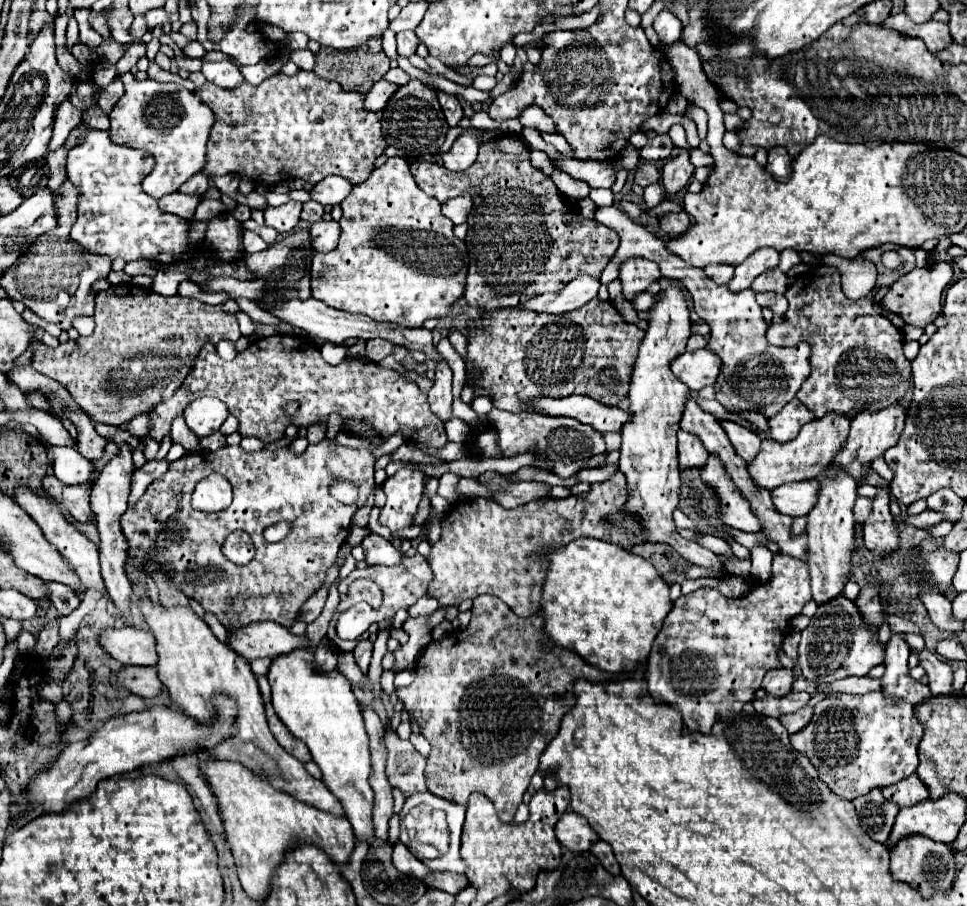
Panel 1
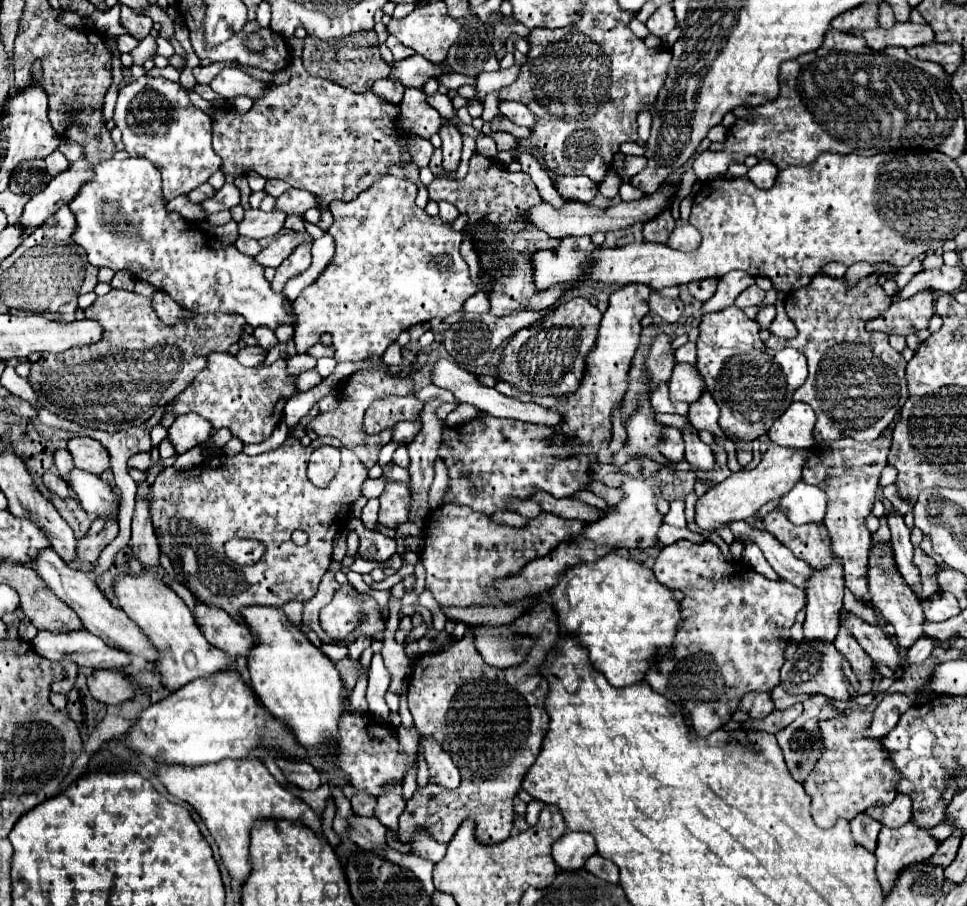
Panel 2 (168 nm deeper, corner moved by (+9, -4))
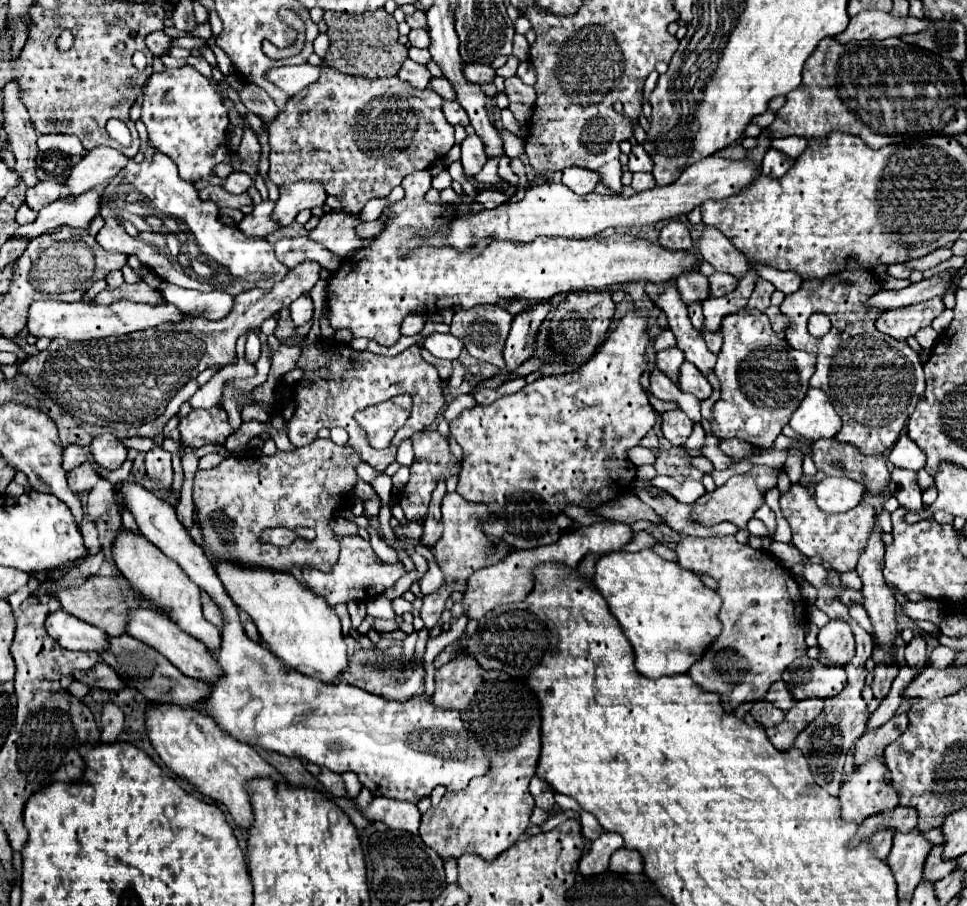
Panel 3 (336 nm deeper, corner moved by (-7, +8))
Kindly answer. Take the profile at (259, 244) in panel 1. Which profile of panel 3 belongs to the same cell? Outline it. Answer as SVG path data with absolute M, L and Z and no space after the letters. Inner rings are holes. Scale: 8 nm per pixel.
M298 237L298 239L280 239L274 243L276 257L282 265L288 269L294 269L302 261L318 261L324 269L336 273L340 269L340 263L344 261L342 257L332 255L326 247L320 247L308 237Z

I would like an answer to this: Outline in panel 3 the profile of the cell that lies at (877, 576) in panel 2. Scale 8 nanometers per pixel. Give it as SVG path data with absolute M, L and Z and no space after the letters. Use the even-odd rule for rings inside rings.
M914 637L908 645L906 645L906 655L904 655L904 663L912 669L916 669L918 673L928 665L928 657L926 657L926 643L922 637Z

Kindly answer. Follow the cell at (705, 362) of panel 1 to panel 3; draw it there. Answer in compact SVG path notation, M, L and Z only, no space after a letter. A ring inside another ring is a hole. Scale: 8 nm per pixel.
M684 361L680 365L680 375L678 375L678 389L684 393L696 395L700 401L708 399L712 395L712 387L706 381L706 377L696 369L696 365Z

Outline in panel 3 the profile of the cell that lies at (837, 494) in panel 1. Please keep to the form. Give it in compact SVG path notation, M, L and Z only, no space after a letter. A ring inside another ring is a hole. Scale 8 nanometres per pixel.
M832 619L818 633L818 649L822 651L822 657L818 659L820 665L846 667L852 661L856 649L850 625L842 619Z

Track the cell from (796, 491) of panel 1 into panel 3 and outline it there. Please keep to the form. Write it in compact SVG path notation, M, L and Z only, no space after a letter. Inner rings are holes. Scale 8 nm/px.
M826 477L816 485L816 503L826 513L846 513L854 509L864 495L864 487L848 477Z

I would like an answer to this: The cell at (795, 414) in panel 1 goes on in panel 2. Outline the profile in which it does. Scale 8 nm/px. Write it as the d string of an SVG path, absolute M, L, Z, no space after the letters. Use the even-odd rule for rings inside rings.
M792 403L770 427L768 437L782 447L812 447L816 415L806 403Z

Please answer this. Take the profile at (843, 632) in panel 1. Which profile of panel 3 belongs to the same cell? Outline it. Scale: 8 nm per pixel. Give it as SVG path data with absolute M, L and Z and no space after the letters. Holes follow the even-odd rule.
M816 665L808 671L786 671L782 675L782 681L786 683L788 691L794 699L826 699L832 695L838 695L846 685L846 671L842 667L822 667Z

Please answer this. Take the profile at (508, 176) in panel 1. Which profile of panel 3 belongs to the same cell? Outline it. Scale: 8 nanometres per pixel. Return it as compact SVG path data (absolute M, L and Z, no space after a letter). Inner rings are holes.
M542 301L542 303L534 305L532 309L522 311L520 315L514 317L512 329L510 329L510 335L506 339L506 347L502 353L504 363L506 363L506 371L500 371L502 375L514 375L518 371L518 367L526 359L532 357L538 329L540 329L542 321L546 319L548 311L550 311L550 301Z

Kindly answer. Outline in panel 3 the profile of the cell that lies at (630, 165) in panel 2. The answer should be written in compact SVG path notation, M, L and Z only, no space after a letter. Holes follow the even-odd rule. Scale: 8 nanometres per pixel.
M634 145L632 153L630 153L630 161L628 161L628 169L632 173L636 171L652 171L652 159L648 157L648 153L642 149L642 145Z

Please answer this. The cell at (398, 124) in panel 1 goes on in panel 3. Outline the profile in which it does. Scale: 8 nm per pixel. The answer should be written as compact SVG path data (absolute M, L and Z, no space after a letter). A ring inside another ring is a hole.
M444 101L444 115L450 125L462 125L462 127L470 125L468 115L464 115L464 109L456 101Z

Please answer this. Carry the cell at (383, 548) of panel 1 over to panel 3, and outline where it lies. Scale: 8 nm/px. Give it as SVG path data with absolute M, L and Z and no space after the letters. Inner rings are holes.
M408 523L408 525L400 525L396 531L394 531L396 535L406 535L406 537L410 537L410 539L420 539L420 535L422 535L422 523Z

